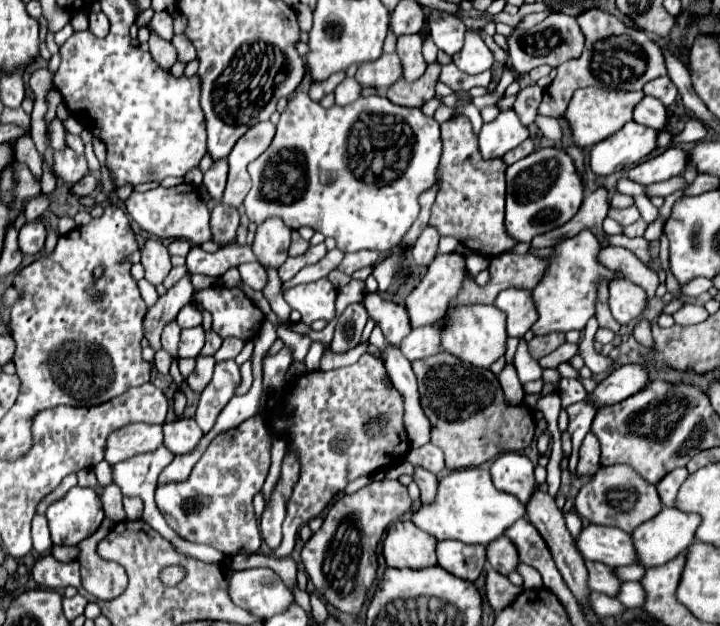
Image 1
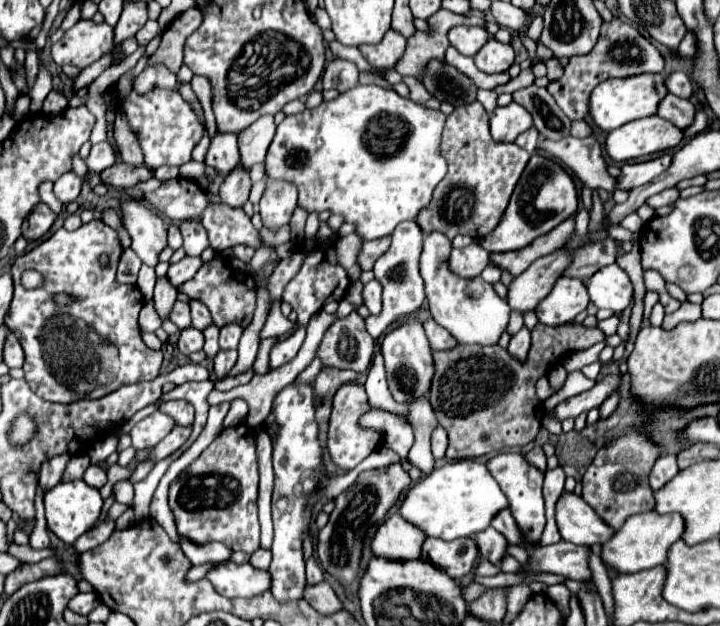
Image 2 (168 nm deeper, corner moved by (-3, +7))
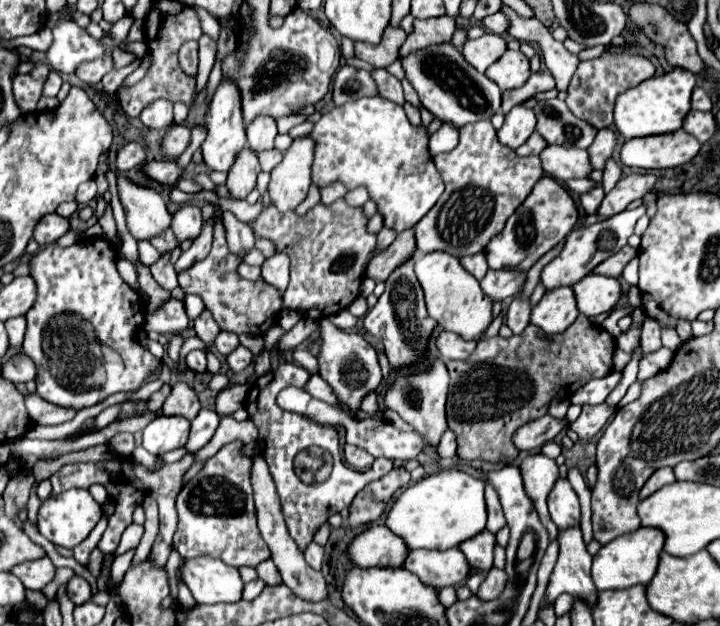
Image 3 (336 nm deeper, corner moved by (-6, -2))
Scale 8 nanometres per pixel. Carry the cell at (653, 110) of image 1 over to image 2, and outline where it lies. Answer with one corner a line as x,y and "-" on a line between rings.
667,94
657,108
657,116
663,120
669,120
677,128
687,128
693,122
695,116
695,106
689,100
681,100
673,94

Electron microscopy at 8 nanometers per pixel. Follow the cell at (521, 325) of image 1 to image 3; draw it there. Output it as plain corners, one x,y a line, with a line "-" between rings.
640,205
638,209
626,209
610,219
596,221
594,225
586,225
582,229
574,229
566,237
566,245
564,245
562,253
544,267
540,281
546,285
546,289
574,285
576,281
580,281
582,277
592,273
594,267
598,267
604,259
612,257
616,251
620,251
628,243
628,237
634,233
634,225
636,225
638,217
642,217
644,213
646,213
646,209
644,209
644,205

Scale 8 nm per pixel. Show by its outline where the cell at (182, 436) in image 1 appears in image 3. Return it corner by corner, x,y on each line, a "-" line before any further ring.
178,381
176,385
172,385
172,391
162,405
162,413
180,415
180,417
186,417
192,421
198,415
198,411
200,411
200,401
198,401
198,395
194,393
194,389
188,387
184,381

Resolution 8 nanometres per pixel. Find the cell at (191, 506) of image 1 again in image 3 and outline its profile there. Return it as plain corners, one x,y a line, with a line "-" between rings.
242,441
224,445
202,471
182,487
176,499
178,529
174,533
174,547
184,559
192,555
218,555
226,565
232,567
256,567
270,559
270,549
264,543
258,525
256,509
252,501
250,485
250,459
240,453

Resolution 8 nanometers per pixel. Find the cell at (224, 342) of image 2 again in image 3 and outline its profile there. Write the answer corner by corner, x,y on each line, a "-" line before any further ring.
220,331
218,337
214,339
214,349
220,353
220,355
228,355
232,353
232,349
238,347
238,335
236,333
230,333
230,331

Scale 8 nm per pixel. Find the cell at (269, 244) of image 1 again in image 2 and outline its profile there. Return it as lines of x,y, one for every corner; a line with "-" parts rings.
267,182
259,206
263,226
277,232
291,222
293,210
297,208
297,188
289,186
289,182

